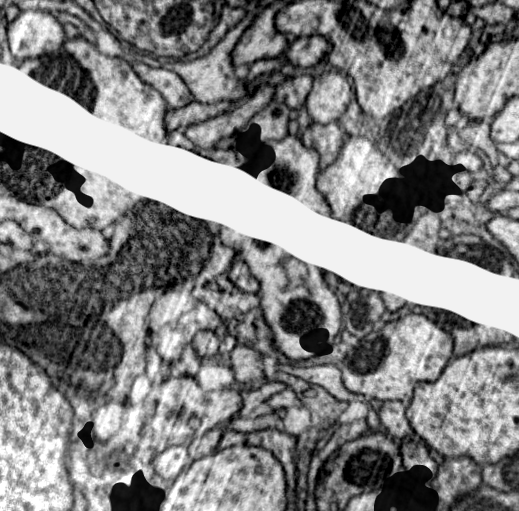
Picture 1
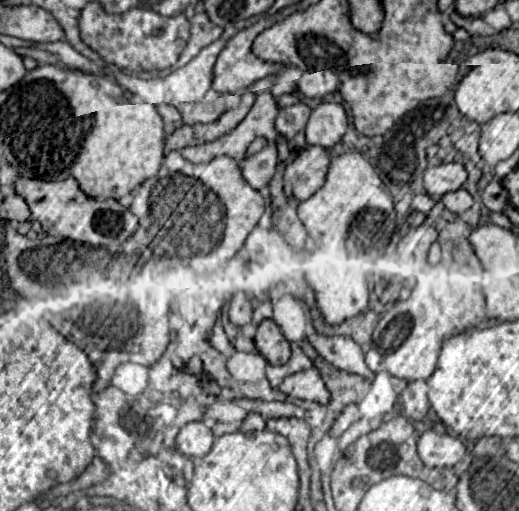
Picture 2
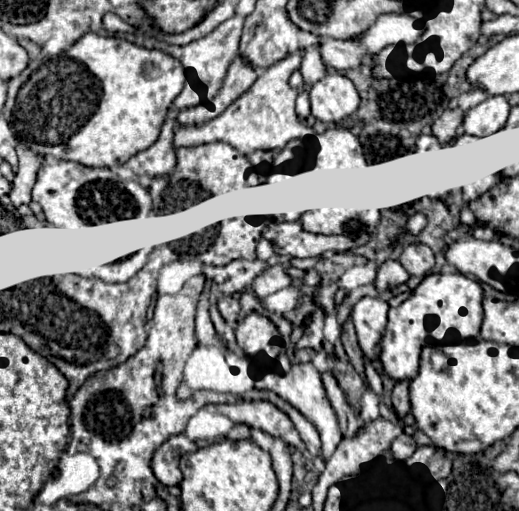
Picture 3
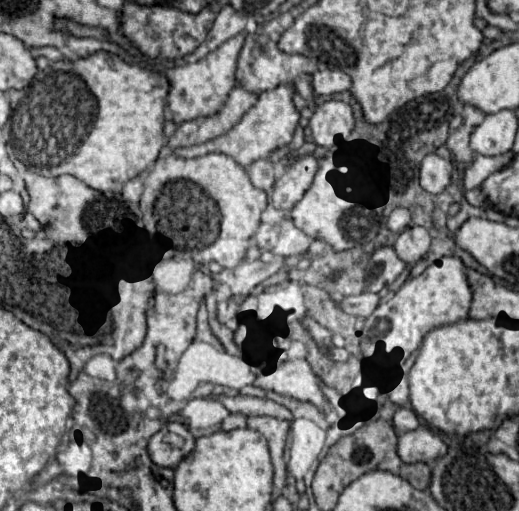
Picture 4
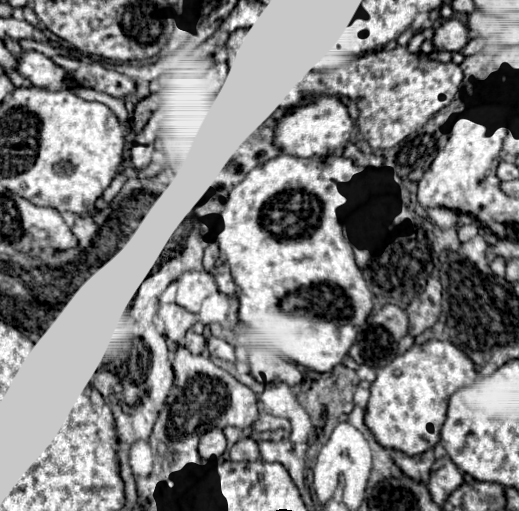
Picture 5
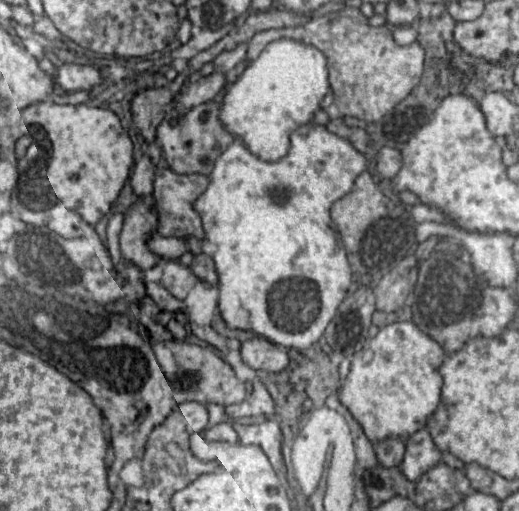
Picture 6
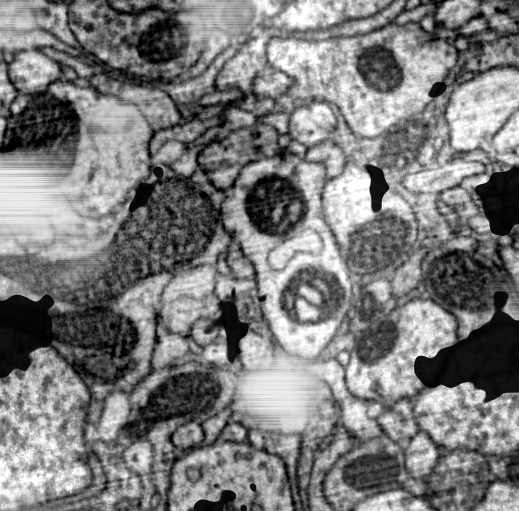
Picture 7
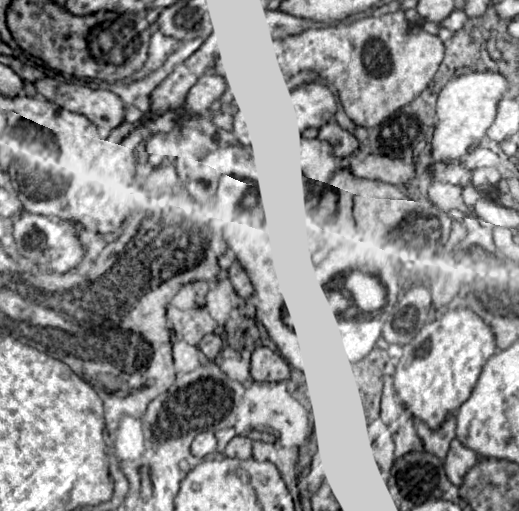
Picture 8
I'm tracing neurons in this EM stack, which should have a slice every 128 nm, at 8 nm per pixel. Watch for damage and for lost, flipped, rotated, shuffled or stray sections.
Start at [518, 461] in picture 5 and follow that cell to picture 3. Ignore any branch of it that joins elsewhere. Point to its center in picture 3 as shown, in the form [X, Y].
[470, 395]

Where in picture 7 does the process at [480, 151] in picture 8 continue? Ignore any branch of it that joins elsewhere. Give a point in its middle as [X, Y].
[438, 179]

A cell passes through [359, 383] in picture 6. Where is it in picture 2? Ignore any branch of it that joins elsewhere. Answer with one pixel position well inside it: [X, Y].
[408, 341]

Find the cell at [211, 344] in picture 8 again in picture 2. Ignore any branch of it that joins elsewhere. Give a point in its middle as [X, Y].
[241, 312]

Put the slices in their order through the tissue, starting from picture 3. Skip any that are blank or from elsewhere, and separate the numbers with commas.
3, 4, 2, 1, 7, 8, 5, 6

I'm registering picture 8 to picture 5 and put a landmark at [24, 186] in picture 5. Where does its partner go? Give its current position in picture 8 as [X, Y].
[57, 214]

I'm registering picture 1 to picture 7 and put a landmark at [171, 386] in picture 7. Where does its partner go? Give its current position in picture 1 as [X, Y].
[162, 410]

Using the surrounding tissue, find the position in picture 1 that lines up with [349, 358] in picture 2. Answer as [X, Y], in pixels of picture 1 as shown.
[326, 372]

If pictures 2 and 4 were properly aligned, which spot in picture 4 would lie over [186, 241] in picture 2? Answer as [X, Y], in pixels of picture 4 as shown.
[183, 241]

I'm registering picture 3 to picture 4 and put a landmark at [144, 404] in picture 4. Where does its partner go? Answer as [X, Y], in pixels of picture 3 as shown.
[148, 419]

